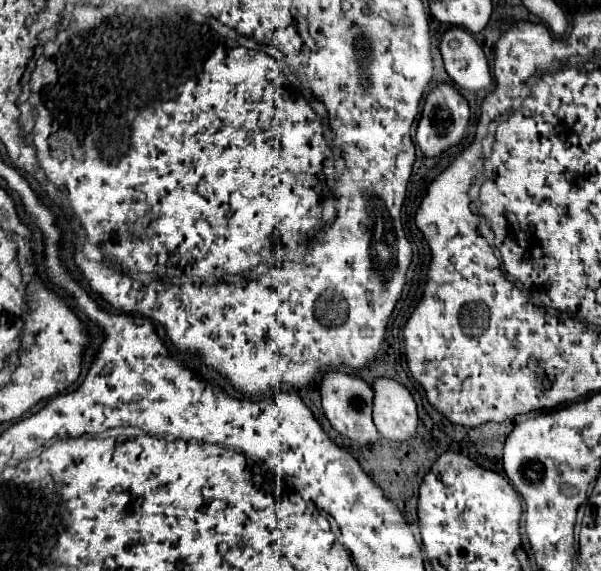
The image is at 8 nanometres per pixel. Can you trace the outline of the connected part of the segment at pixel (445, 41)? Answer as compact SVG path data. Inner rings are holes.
M450 27L440 41L444 53L444 65L450 79L460 89L480 91L490 87L492 77L486 55L472 33L462 27Z

